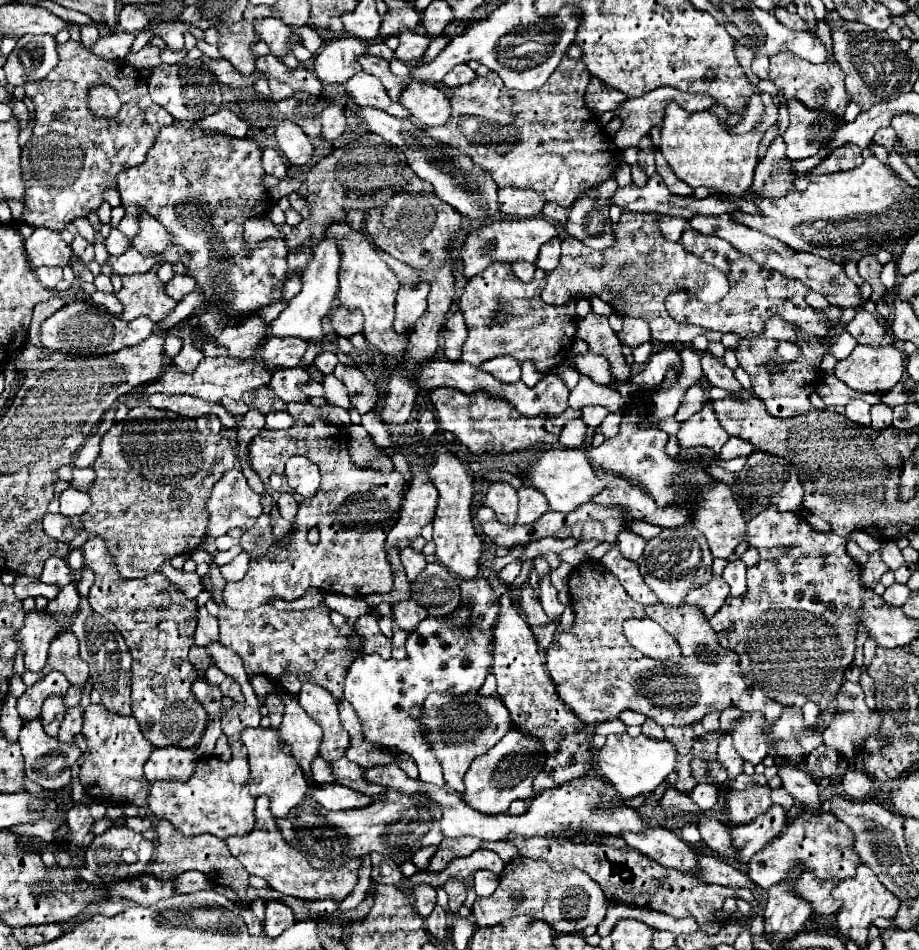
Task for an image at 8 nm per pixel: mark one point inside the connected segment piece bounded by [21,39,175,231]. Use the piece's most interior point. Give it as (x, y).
(72, 156)

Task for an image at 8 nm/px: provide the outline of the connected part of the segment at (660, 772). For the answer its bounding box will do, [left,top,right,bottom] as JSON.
[595,733,677,799]

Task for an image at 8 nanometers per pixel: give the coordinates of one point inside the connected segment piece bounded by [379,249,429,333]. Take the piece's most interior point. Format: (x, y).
(412, 298)

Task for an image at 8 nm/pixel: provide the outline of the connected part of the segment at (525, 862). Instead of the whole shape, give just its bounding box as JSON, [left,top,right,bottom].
[471,857,609,933]

